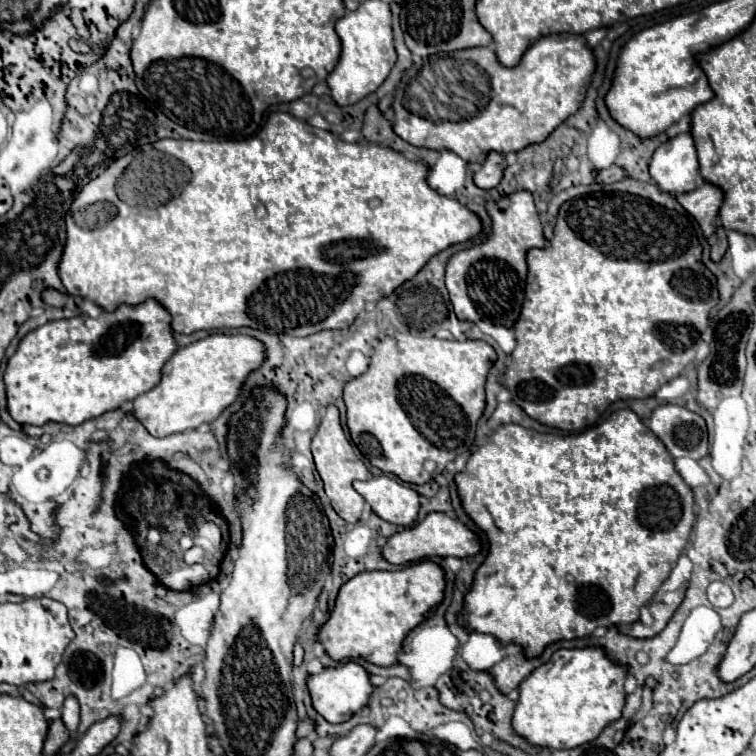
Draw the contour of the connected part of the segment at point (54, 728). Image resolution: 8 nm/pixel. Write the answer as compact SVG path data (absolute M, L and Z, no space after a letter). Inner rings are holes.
M56 719L50 723L50 731L48 737L44 741L44 755L58 755L58 751L62 749L62 745L70 739L68 729L64 727L62 719Z

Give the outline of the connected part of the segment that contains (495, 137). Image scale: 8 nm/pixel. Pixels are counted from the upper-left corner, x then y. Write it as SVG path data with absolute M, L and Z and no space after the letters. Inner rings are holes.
M564 33L564 35L558 35L558 39L554 37L542 37L538 39L522 57L522 61L516 65L516 67L504 67L498 59L496 59L496 53L492 47L474 47L474 49L462 49L462 51L454 51L454 53L440 53L440 55L434 55L434 57L428 57L428 59L422 59L420 63L416 63L412 69L408 69L400 81L400 85L396 87L396 99L394 99L394 111L396 111L396 117L394 117L394 133L398 137L402 137L404 141L408 141L410 145L416 145L416 147L428 147L428 149L436 149L436 151L442 151L442 149L448 149L448 151L454 151L456 155L460 155L464 161L468 163L482 163L486 159L486 155L490 151L498 151L498 153L510 153L510 151L520 151L532 143L542 143L558 125L562 125L570 115L574 115L574 111L578 111L578 107L582 105L582 95L586 95L586 89L590 85L590 79L596 71L596 57L594 57L594 51L588 47L584 35L570 35L570 33ZM452 97L464 97L464 101L468 101L468 107L460 107L458 103L454 103Z

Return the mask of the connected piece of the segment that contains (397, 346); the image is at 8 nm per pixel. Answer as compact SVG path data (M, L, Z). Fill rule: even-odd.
M404 333L404 341L400 341L400 337L402 335L382 339L370 357L368 371L346 383L346 423L352 441L374 467L382 469L384 473L392 473L406 483L424 485L434 475L442 473L450 461L462 455L474 443L476 423L486 407L484 383L498 357L496 351L484 341L442 341L436 337L410 333ZM426 461L436 465L434 471L426 469Z

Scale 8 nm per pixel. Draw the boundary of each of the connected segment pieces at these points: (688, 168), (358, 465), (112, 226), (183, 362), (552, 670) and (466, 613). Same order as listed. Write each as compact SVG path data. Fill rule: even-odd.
M690 131L668 139L654 151L650 161L650 175L662 191L672 195L692 191L705 183L700 182L702 176Z
M328 405L326 413L322 417L322 423L318 427L318 433L312 439L312 455L314 455L314 463L316 463L316 471L320 473L320 479L324 483L324 491L334 507L334 511L346 521L346 523L356 523L360 521L362 509L364 509L364 499L360 493L354 491L352 481L354 479L368 479L368 467L356 457L352 445L348 443L342 425L340 425L340 413L336 409L336 405Z
M272 113L262 127L262 139L216 139L193 141L160 139L144 145L120 159L116 159L100 177L92 179L74 199L66 215L68 241L60 261L60 279L70 295L80 295L96 301L106 311L116 311L122 303L138 305L148 297L160 301L172 315L172 329L176 333L194 333L200 329L224 327L254 327L270 333L286 333L294 337L312 335L324 329L346 329L354 323L356 315L370 301L392 295L404 281L410 281L436 253L450 245L474 239L482 231L482 221L474 211L458 199L440 195L428 185L428 165L410 161L402 153L380 145L346 143L336 133L316 129L288 113Z
M216 333L180 347L164 365L162 381L134 399L134 415L154 437L166 437L198 429L202 423L212 423L238 399L242 383L264 363L264 359L264 343L250 335Z
M602 647L558 649L550 661L534 669L522 681L512 727L532 745L548 749L574 749L594 741L606 725L622 715L626 703L626 677L628 667L606 659Z
M618 409L612 413L610 419L604 423L590 427L582 433L572 435L554 435L554 433L538 433L526 429L516 423L500 425L498 431L476 451L470 455L466 469L456 477L458 493L464 505L464 511L472 517L472 521L486 531L490 551L486 561L478 567L474 575L474 583L466 595L464 609L458 615L458 623L464 625L468 631L490 633L502 643L518 643L528 657L540 655L546 645L560 641L560 639L574 639L586 637L596 627L614 627L624 623L638 621L640 607L648 605L654 597L658 587L666 581L670 571L674 569L680 553L688 543L688 535L694 525L694 495L686 481L674 467L674 459L664 447L664 443L644 425L644 421L632 409Z

